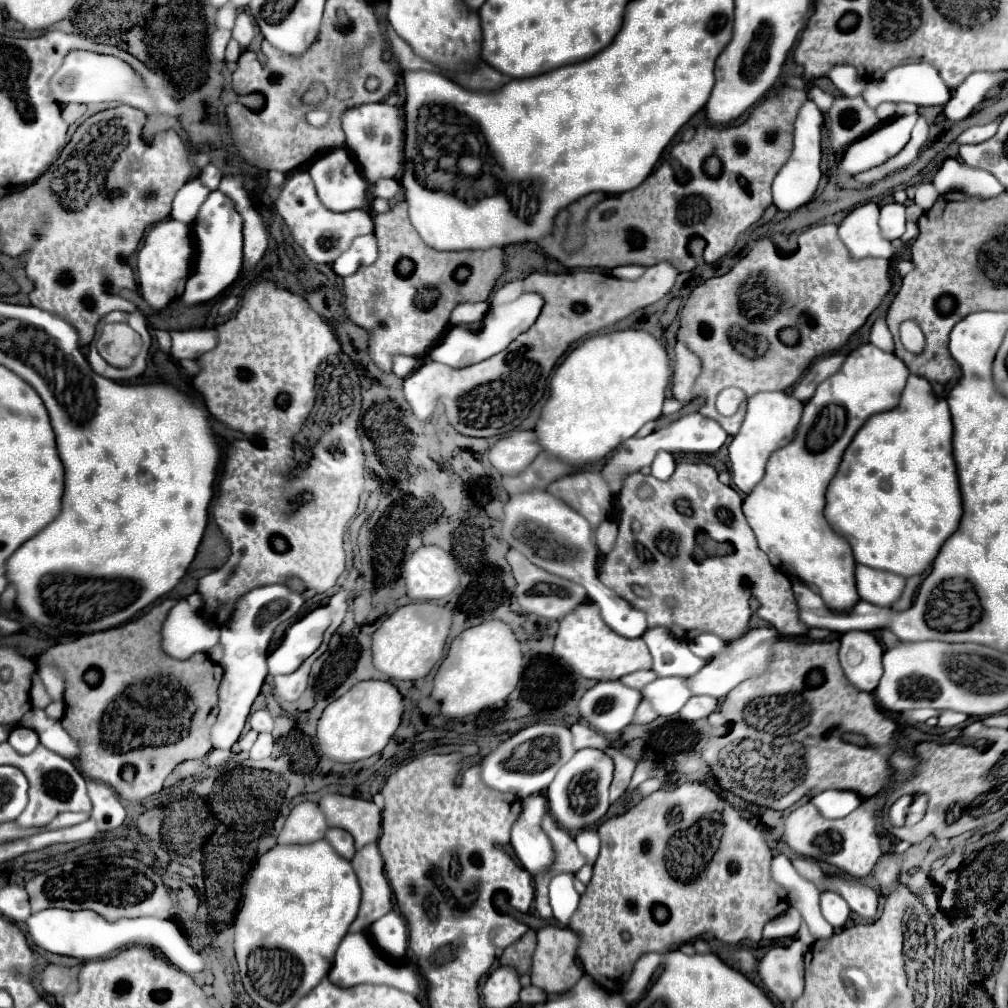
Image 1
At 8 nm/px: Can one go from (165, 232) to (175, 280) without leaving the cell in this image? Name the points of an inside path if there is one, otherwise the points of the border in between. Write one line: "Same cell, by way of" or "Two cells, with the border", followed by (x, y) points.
Same cell, by way of (165, 256)

